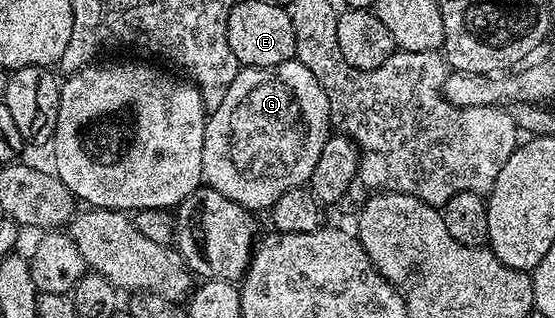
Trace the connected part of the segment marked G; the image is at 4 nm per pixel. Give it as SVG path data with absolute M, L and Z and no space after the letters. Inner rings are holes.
M299 59L272 67L243 67L233 77L221 105L207 117L201 149L206 186L252 213L266 212L281 193L304 186L310 180L317 157L321 157L321 149L325 149L325 141L332 131L329 97L325 97L325 89L317 85L317 77Z

